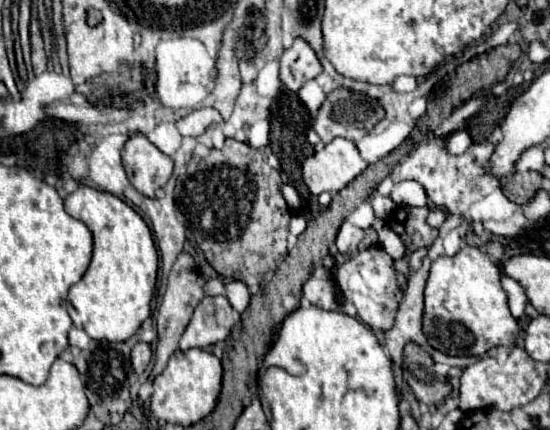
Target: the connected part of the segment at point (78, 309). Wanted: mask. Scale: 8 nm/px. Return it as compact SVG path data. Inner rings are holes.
M80 186L76 192L72 192L64 200L66 212L82 220L92 236L94 236L94 254L92 262L82 276L80 282L76 282L67 297L67 310L75 327L80 327L90 338L94 340L108 340L108 342L124 342L130 336L134 336L140 328L140 324L150 316L150 300L154 296L156 286L156 270L158 270L158 254L152 240L152 232L146 226L146 222L120 198L116 198L110 192L94 190L90 186Z

